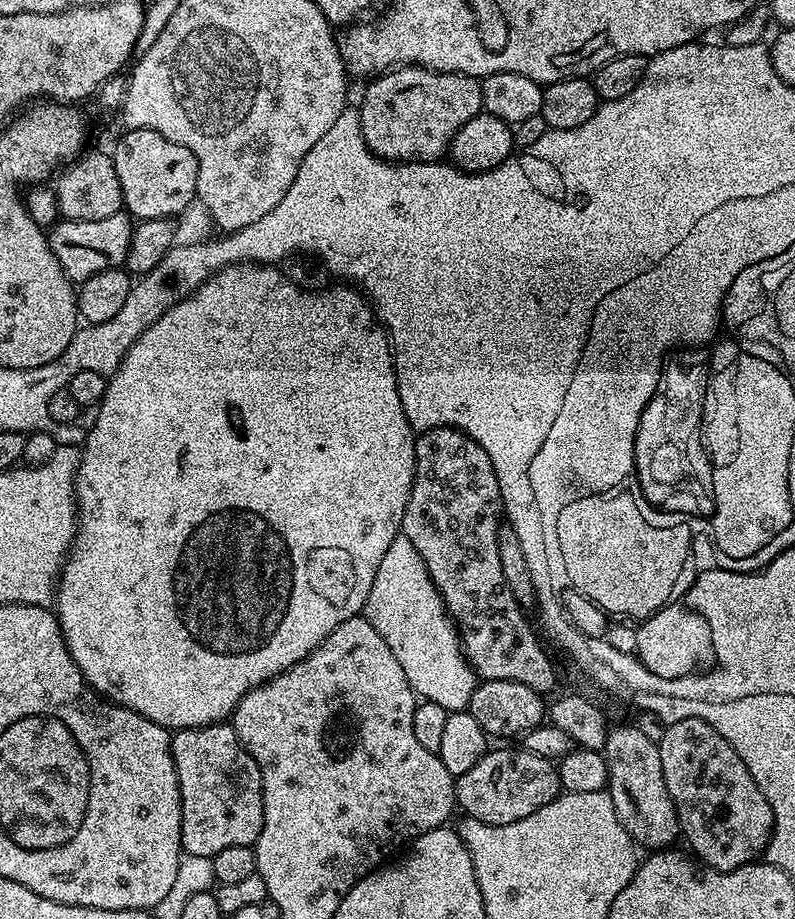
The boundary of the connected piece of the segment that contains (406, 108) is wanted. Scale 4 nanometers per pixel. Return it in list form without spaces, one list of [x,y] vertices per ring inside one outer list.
[[[397,66],[373,79],[372,84],[364,92],[364,97],[358,103],[358,111],[360,114],[360,129],[362,130],[362,138],[366,142],[368,149],[375,156],[380,156],[383,160],[389,162],[436,162],[441,159],[440,156],[449,151],[454,134],[458,134],[458,130],[462,130],[462,126],[466,126],[466,122],[470,122],[470,118],[474,118],[484,107],[482,102],[482,90],[480,89],[480,80],[475,76],[463,76],[461,72],[431,72],[428,68],[417,68],[415,66]]]

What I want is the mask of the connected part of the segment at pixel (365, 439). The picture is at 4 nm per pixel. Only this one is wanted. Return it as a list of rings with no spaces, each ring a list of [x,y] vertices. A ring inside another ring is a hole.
[[[232,264],[232,265],[231,265],[231,266],[229,266],[229,268],[224,268],[224,269],[223,269],[223,270],[222,270],[222,271],[220,271],[220,272],[217,272],[217,273],[215,273],[215,274],[214,274],[214,275],[213,275],[213,276],[212,276],[212,277],[210,277],[210,278],[209,278],[209,280],[207,280],[207,281],[206,281],[206,283],[205,283],[205,284],[200,284],[200,285],[199,285],[199,286],[198,286],[198,287],[196,287],[196,291],[194,291],[194,292],[191,292],[191,294],[190,294],[190,295],[189,295],[189,296],[187,296],[187,297],[186,297],[186,298],[182,298],[182,299],[181,299],[181,300],[179,300],[179,302],[178,302],[178,303],[176,303],[176,304],[175,304],[175,305],[174,305],[174,306],[170,306],[170,310],[166,310],[166,314],[162,314],[162,318],[158,318],[158,322],[154,322],[154,323],[153,323],[153,324],[152,324],[152,325],[150,325],[150,327],[149,327],[149,328],[147,328],[147,329],[146,329],[146,330],[145,330],[145,332],[143,332],[143,333],[142,333],[142,335],[140,335],[140,336],[139,336],[139,338],[137,338],[137,339],[136,339],[136,341],[135,341],[135,342],[134,342],[134,346],[130,346],[130,350],[129,350],[129,351],[128,351],[128,353],[127,353],[127,354],[126,354],[126,358],[122,358],[122,362],[121,362],[121,363],[120,363],[120,365],[119,365],[119,366],[118,366],[118,370],[117,370],[117,371],[116,371],[116,372],[113,372],[113,373],[112,373],[112,375],[111,375],[111,377],[110,377],[110,379],[109,379],[109,380],[108,380],[108,385],[107,385],[107,386],[106,386],[106,390],[105,390],[105,391],[104,391],[104,396],[103,396],[103,397],[102,397],[102,399],[100,399],[100,402],[99,402],[99,405],[98,405],[98,407],[97,407],[97,408],[96,408],[96,409],[95,409],[95,412],[94,412],[94,415],[96,415],[96,421],[94,421],[94,422],[93,422],[93,424],[92,424],[92,429],[90,429],[90,430],[89,430],[89,432],[88,432],[88,437],[86,437],[86,438],[85,438],[85,440],[84,440],[84,444],[83,444],[83,443],[82,443],[82,451],[81,451],[81,453],[80,453],[80,465],[79,465],[79,466],[77,466],[77,468],[76,468],[76,510],[77,510],[77,513],[78,513],[78,523],[77,523],[77,526],[76,526],[76,538],[75,538],[75,540],[73,540],[73,541],[72,541],[72,546],[71,546],[71,549],[70,549],[70,555],[69,555],[69,556],[68,556],[68,557],[67,557],[67,560],[66,560],[66,563],[65,563],[65,565],[64,565],[64,567],[63,567],[63,569],[62,569],[62,571],[61,571],[61,574],[60,574],[60,579],[59,579],[59,581],[58,581],[58,587],[57,587],[57,590],[56,590],[56,595],[55,595],[55,597],[54,597],[54,611],[55,611],[55,613],[56,613],[56,621],[57,621],[57,622],[58,622],[58,623],[59,623],[59,624],[60,624],[60,629],[61,629],[61,630],[62,630],[62,634],[63,634],[63,635],[64,635],[64,641],[65,641],[65,642],[66,642],[66,646],[67,646],[67,647],[68,647],[68,649],[69,649],[69,650],[70,650],[70,654],[71,654],[71,655],[72,655],[72,657],[73,657],[73,658],[74,658],[74,662],[75,662],[75,663],[76,663],[76,664],[77,664],[77,666],[78,666],[78,667],[80,667],[80,672],[81,672],[81,673],[82,673],[82,674],[83,674],[83,676],[84,676],[84,680],[85,680],[85,682],[86,682],[86,683],[88,683],[88,684],[89,684],[89,686],[90,686],[90,687],[91,687],[91,688],[93,688],[93,689],[94,689],[94,691],[96,691],[96,692],[97,692],[97,693],[98,693],[98,694],[99,694],[99,695],[100,695],[100,696],[101,696],[101,697],[103,697],[103,699],[104,699],[104,700],[105,700],[105,701],[108,701],[108,702],[111,702],[111,703],[114,703],[114,704],[120,704],[120,705],[122,705],[122,706],[123,706],[123,708],[129,708],[129,709],[130,709],[130,710],[134,710],[134,711],[135,711],[135,712],[136,712],[136,713],[137,713],[137,714],[138,714],[138,715],[140,715],[140,716],[141,716],[141,717],[142,717],[142,718],[150,718],[150,722],[154,722],[154,723],[155,723],[155,724],[157,724],[157,725],[158,725],[158,726],[162,726],[162,727],[163,727],[163,728],[166,728],[166,729],[169,729],[169,730],[179,730],[179,729],[181,729],[181,728],[201,728],[201,727],[202,727],[202,726],[206,726],[206,725],[207,725],[207,724],[219,724],[219,723],[221,723],[221,722],[224,722],[224,721],[227,721],[227,720],[228,720],[228,719],[229,719],[229,717],[231,717],[231,715],[232,715],[232,712],[233,712],[233,711],[234,711],[234,709],[236,709],[236,707],[237,707],[237,706],[238,706],[238,702],[239,702],[239,701],[240,701],[240,700],[241,700],[241,698],[242,698],[242,697],[244,697],[244,695],[246,695],[246,694],[247,694],[247,693],[248,693],[248,692],[249,692],[249,691],[250,691],[250,690],[254,690],[254,689],[255,689],[255,688],[257,688],[257,687],[258,687],[258,686],[262,686],[262,685],[263,685],[263,684],[264,684],[264,683],[265,683],[265,682],[267,682],[267,680],[273,680],[273,678],[274,678],[274,677],[275,677],[275,676],[277,676],[277,675],[278,675],[278,674],[282,674],[282,673],[283,673],[283,672],[284,672],[284,671],[286,671],[286,670],[287,670],[287,668],[289,668],[289,667],[290,667],[290,666],[294,666],[294,665],[295,665],[295,664],[297,664],[297,663],[298,663],[298,662],[302,662],[302,658],[306,658],[306,657],[307,657],[307,656],[308,656],[308,655],[310,655],[310,653],[311,653],[311,652],[313,652],[313,650],[314,650],[314,649],[316,649],[316,648],[317,648],[317,646],[319,646],[319,644],[321,644],[321,643],[322,643],[322,641],[323,641],[323,640],[325,640],[325,639],[326,639],[326,638],[327,638],[327,637],[328,637],[328,636],[329,636],[329,635],[330,635],[330,634],[331,634],[331,633],[332,633],[332,631],[333,631],[333,630],[335,630],[335,628],[336,628],[336,627],[337,627],[337,626],[339,626],[339,624],[341,624],[341,623],[342,623],[342,622],[346,622],[346,621],[347,621],[347,620],[349,620],[349,619],[350,619],[350,618],[354,618],[354,617],[355,617],[355,616],[359,616],[359,615],[361,615],[361,613],[363,613],[363,610],[364,610],[364,603],[365,603],[365,602],[366,602],[366,598],[367,598],[367,597],[368,597],[368,595],[369,595],[369,594],[370,594],[370,586],[374,586],[374,574],[378,574],[378,562],[382,562],[382,554],[386,554],[386,550],[390,550],[390,542],[394,542],[394,538],[395,538],[395,537],[396,537],[396,536],[398,536],[398,535],[401,535],[401,532],[402,532],[402,529],[401,529],[401,526],[400,526],[400,523],[401,523],[401,522],[402,522],[402,518],[403,518],[403,517],[404,517],[404,511],[405,511],[405,510],[406,510],[406,502],[407,502],[407,501],[408,501],[408,499],[409,499],[409,498],[410,498],[410,490],[411,490],[411,489],[412,489],[412,479],[413,479],[413,478],[414,478],[414,450],[415,450],[415,449],[416,449],[416,436],[415,436],[415,435],[414,435],[414,433],[413,433],[413,431],[412,431],[412,427],[410,427],[410,426],[409,426],[409,425],[408,425],[408,419],[407,419],[407,418],[406,418],[406,414],[405,414],[405,413],[404,413],[404,411],[403,411],[403,410],[402,410],[402,402],[401,402],[401,401],[400,401],[400,399],[399,399],[399,398],[398,398],[398,386],[397,386],[397,385],[396,385],[396,367],[394,367],[394,365],[393,365],[393,364],[392,364],[392,345],[391,345],[391,343],[390,343],[390,341],[389,341],[389,339],[388,339],[388,333],[387,333],[387,331],[386,331],[386,329],[385,329],[385,327],[384,327],[384,325],[383,325],[383,323],[381,323],[381,321],[379,321],[379,320],[377,320],[377,318],[376,318],[376,314],[375,314],[375,312],[373,312],[373,311],[372,311],[372,305],[371,305],[371,303],[369,303],[369,301],[368,301],[368,300],[367,300],[367,299],[366,299],[366,297],[365,297],[365,295],[364,295],[364,293],[363,293],[363,292],[361,292],[361,291],[359,291],[359,290],[357,290],[357,289],[356,289],[356,288],[355,288],[355,287],[352,287],[352,286],[340,286],[340,287],[344,287],[344,288],[328,288],[328,289],[326,289],[326,290],[325,290],[325,292],[324,292],[324,293],[322,293],[322,294],[321,294],[321,296],[319,296],[319,294],[318,294],[318,293],[319,293],[319,291],[316,291],[316,290],[313,290],[313,291],[304,291],[304,290],[303,290],[303,289],[302,289],[302,288],[300,288],[300,287],[299,287],[299,286],[298,286],[298,285],[296,285],[296,284],[293,284],[293,283],[292,283],[292,281],[291,281],[291,280],[289,280],[289,277],[288,277],[288,276],[287,276],[287,275],[285,275],[285,273],[284,273],[284,272],[283,272],[283,274],[282,274],[282,273],[280,273],[280,272],[279,272],[279,271],[280,271],[280,270],[281,270],[281,269],[280,269],[280,268],[279,268],[279,267],[276,267],[276,266],[269,266],[269,265],[266,265],[266,264]]]

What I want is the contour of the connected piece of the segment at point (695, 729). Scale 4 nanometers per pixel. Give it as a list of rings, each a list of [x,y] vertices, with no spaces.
[[[693,716],[667,725],[663,731],[658,736],[662,778],[666,778],[666,790],[670,790],[683,839],[688,839],[687,847],[707,867],[716,868],[719,872],[729,872],[759,861],[765,855],[768,840],[772,837],[772,807],[770,802],[766,802],[766,794],[758,790],[758,782],[754,782],[752,772],[746,770],[746,762],[734,754],[734,746],[730,746],[730,742],[726,742],[714,726]]]

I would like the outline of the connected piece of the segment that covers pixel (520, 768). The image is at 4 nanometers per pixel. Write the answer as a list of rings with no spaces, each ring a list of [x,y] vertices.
[[[520,746],[495,748],[485,752],[474,770],[466,770],[466,774],[455,777],[457,805],[464,807],[471,819],[487,824],[518,822],[530,818],[530,814],[542,810],[542,806],[561,795],[560,773],[553,761],[530,754]]]

